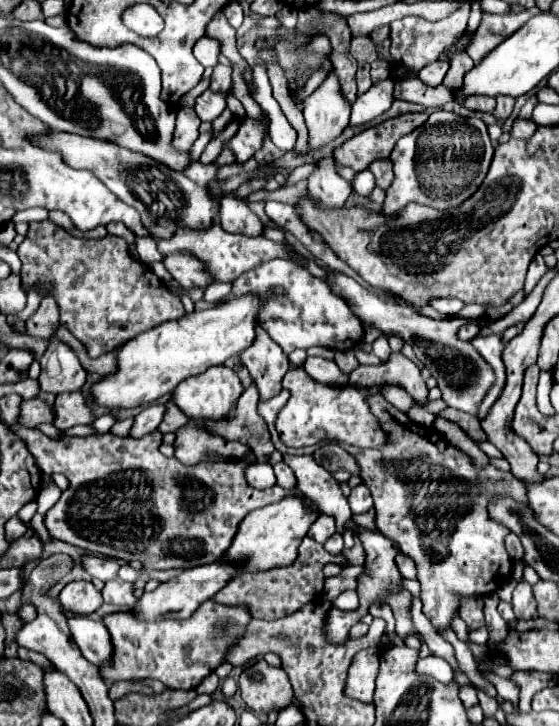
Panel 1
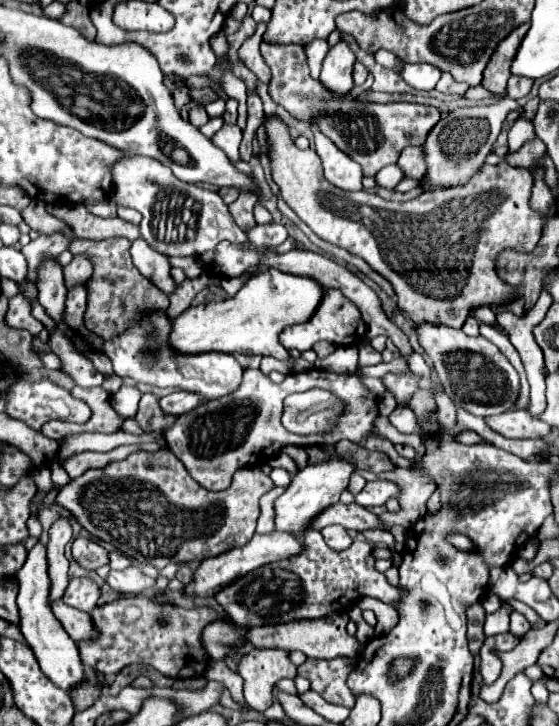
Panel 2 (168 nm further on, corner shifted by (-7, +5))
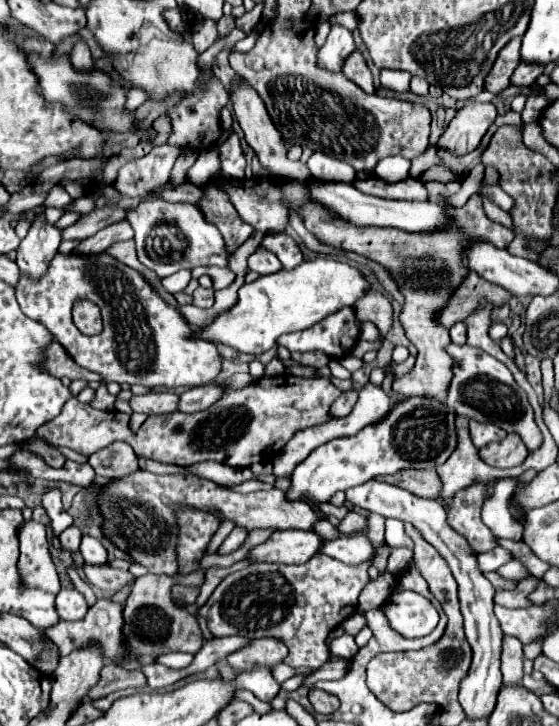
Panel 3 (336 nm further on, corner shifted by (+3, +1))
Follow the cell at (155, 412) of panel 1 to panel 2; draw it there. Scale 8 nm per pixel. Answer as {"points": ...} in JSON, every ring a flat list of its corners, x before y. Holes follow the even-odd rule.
{"points":[[176,391,176,393,170,393,160,399,162,411,168,415,176,415,176,417,182,413,188,413,190,409,198,407,200,403,202,403,202,397,198,397,196,393,188,393,188,391]]}

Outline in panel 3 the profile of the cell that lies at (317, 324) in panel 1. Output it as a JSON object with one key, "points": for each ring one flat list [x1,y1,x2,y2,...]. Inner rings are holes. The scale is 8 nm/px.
{"points":[[340,309,324,321,304,329,304,333,288,333,278,339,278,345,290,351,322,351,328,357,346,357,360,335,354,309]]}

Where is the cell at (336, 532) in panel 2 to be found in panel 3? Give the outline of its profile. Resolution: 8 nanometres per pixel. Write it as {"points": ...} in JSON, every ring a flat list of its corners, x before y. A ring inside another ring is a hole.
{"points":[[364,533,344,535,344,537,336,537,332,541,326,541,322,547,322,553,326,553,328,557,334,557,346,565,360,565,360,563,374,559,374,547]]}

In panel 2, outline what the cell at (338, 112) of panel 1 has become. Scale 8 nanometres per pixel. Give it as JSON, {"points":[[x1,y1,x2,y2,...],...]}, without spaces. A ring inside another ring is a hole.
{"points":[[344,41,336,43,322,65,322,73,320,73,320,81,326,89,330,89,332,93,350,93,354,83,352,83,352,65,354,65,356,57,354,53,348,49,348,45]]}

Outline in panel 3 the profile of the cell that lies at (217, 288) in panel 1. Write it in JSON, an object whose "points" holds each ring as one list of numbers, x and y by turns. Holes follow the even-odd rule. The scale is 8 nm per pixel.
{"points":[[286,233,266,235,266,237,260,241,260,247,274,249,274,255,280,259,280,263,282,263,286,269,292,269,292,267,296,267,296,265,300,265,300,263,304,261,298,243,296,243,290,235,286,235]]}

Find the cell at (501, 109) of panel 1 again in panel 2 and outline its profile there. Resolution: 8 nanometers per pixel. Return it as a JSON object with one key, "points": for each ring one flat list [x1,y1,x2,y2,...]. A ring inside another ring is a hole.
{"points":[[510,77,508,81,508,95,510,99,524,99,532,89,532,81,526,77]]}

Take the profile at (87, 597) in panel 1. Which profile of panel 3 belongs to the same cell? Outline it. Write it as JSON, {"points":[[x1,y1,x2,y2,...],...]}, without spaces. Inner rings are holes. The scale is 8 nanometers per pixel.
{"points":[[62,589,56,595,56,611,64,621,78,621,86,615,88,603,84,595,78,593,76,589]]}

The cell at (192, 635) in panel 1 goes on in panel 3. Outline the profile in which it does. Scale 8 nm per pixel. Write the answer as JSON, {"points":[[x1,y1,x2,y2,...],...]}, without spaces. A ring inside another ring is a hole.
{"points":[[102,599,98,601,94,607,88,609,86,617,80,619,80,621,60,621,60,625,52,625,46,633,46,637,50,637,62,655,68,655,70,651,74,649,80,649,88,643,100,643,102,645,102,651,108,659,122,659,126,655,126,647,124,647,124,635,122,635,122,625,124,625,124,619,122,619,122,605,120,603,114,603,114,601,108,601,108,599]]}

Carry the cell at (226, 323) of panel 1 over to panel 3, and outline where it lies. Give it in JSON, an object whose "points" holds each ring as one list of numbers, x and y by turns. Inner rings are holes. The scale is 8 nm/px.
{"points":[[318,257,290,271,282,269,240,287,238,303,206,329,198,329,196,337,230,345,240,353,260,355,274,347,282,333,308,329,338,309,352,307,366,291,370,291,370,281,356,267,344,261]]}

